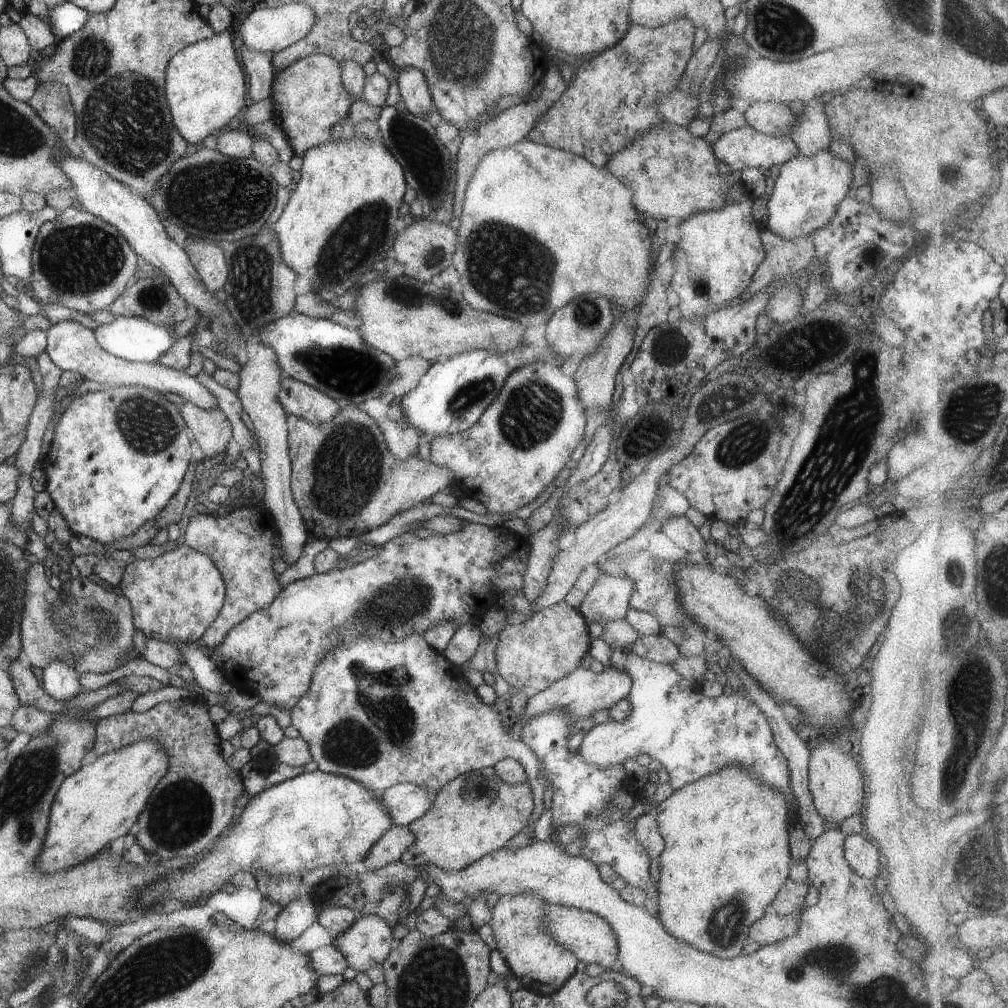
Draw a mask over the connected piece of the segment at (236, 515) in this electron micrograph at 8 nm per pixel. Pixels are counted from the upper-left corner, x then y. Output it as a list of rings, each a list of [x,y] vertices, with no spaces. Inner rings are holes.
[[[255,505],[251,511],[243,506],[218,518],[199,513],[192,513],[189,517],[181,540],[194,551],[206,554],[214,562],[224,582],[222,607],[200,636],[197,645],[201,648],[211,650],[218,647],[230,628],[251,613],[267,608],[281,592],[281,585],[273,571],[273,558],[277,554],[282,556],[280,536],[262,509]]]

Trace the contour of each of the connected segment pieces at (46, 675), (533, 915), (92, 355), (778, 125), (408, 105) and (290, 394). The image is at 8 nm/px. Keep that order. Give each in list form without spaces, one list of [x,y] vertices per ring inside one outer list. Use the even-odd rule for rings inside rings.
[[[51,661],[43,668],[42,689],[55,700],[67,701],[83,690],[77,681],[79,671],[63,661]]]
[[[521,893],[513,896],[501,895],[490,910],[489,921],[496,942],[496,949],[505,959],[512,977],[519,979],[520,986],[540,995],[551,995],[572,975],[577,964],[575,955],[567,947],[560,945],[544,931],[542,917],[546,912],[546,902],[533,893]]]
[[[63,321],[50,325],[45,331],[46,347],[44,351],[51,359],[51,362],[63,370],[78,372],[89,380],[94,380],[99,384],[133,385],[135,387],[149,387],[149,390],[159,392],[170,392],[177,394],[185,403],[192,404],[200,409],[213,410],[218,408],[215,397],[204,387],[194,376],[189,376],[183,371],[169,369],[150,362],[140,363],[139,361],[124,361],[111,356],[105,352],[95,340],[92,330],[85,328],[81,323],[75,321]]]
[[[754,101],[752,103],[743,113],[747,126],[772,137],[790,136],[788,130],[792,130],[796,116],[791,112],[787,103],[773,101]]]
[[[413,67],[397,70],[396,84],[400,99],[405,105],[405,111],[410,117],[423,119],[429,112],[432,98],[423,73]]]
[[[281,376],[280,388],[277,393],[279,406],[305,420],[320,423],[329,420],[341,408],[341,402],[332,400],[309,385],[293,380],[291,377]]]

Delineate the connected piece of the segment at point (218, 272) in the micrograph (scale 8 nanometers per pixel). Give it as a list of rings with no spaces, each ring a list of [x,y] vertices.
[[[192,242],[183,244],[182,249],[188,256],[188,262],[199,275],[200,282],[210,292],[222,288],[227,276],[227,267],[223,259],[223,251],[213,243]]]

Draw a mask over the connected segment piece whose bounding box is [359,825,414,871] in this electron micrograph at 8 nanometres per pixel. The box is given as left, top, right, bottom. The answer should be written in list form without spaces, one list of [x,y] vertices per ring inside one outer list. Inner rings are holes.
[[[391,825],[368,850],[360,861],[362,869],[378,869],[393,861],[399,861],[403,851],[413,842],[414,836],[407,827]]]

